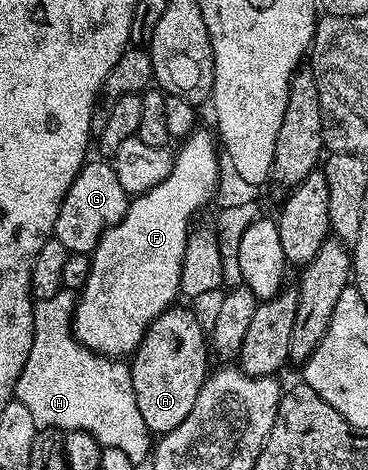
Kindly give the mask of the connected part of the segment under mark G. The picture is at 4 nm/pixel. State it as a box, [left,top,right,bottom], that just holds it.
[53,158,128,253]

